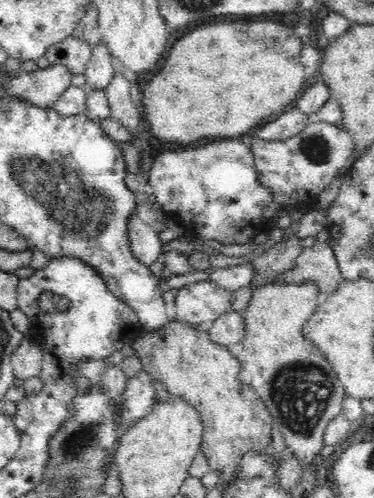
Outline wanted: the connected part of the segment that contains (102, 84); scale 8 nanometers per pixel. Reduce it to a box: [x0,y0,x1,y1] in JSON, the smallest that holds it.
[84,42,115,91]

